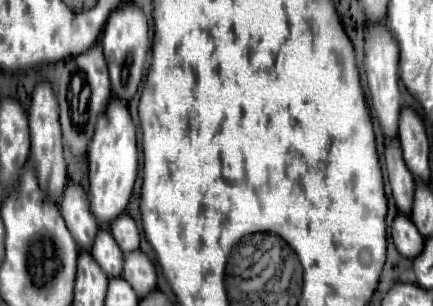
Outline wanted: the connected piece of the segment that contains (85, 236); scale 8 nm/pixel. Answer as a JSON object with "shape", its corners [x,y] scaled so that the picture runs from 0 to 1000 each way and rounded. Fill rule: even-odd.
{"shape":[[[159,595],[145,627],[145,647],[136,654],[136,680],[182,810],[206,817],[229,752],[229,732],[219,706],[210,706],[210,673],[206,673],[206,647],[196,621],[182,601]]]}

